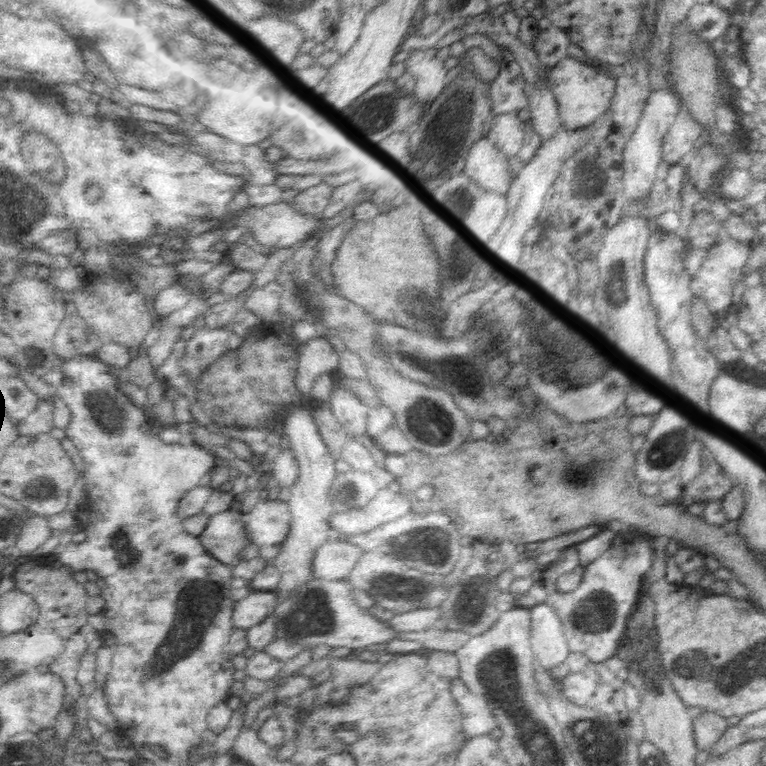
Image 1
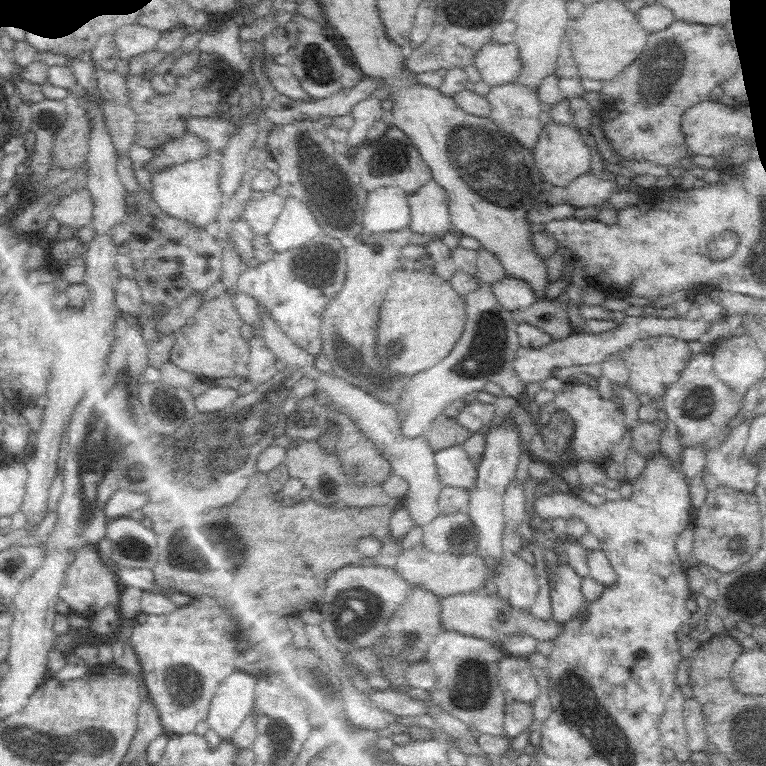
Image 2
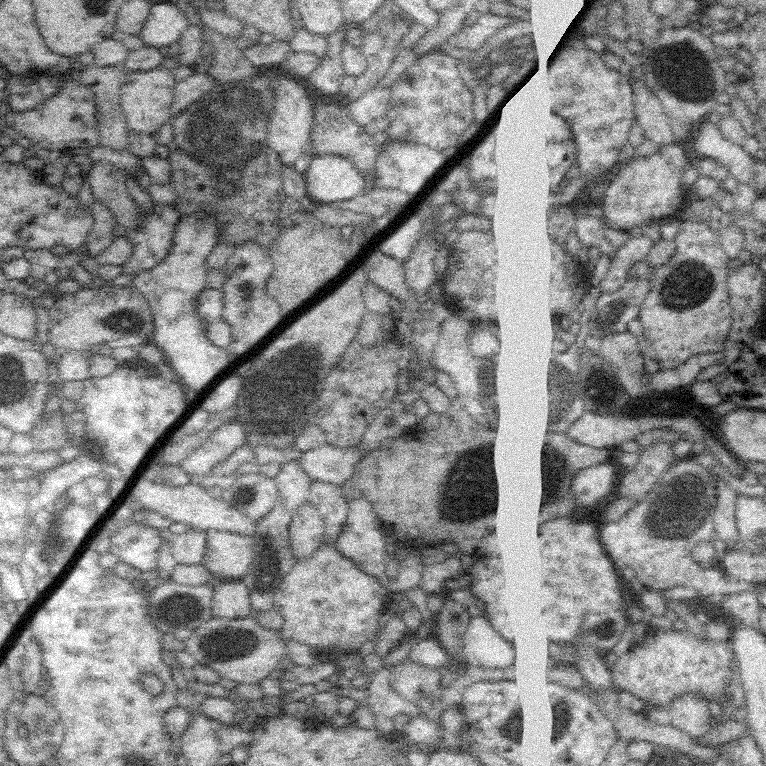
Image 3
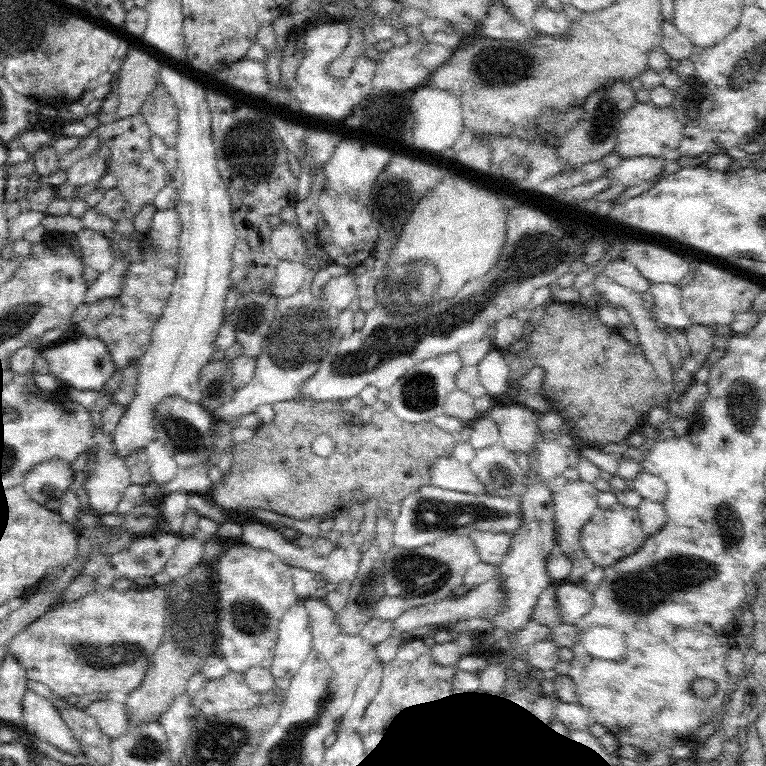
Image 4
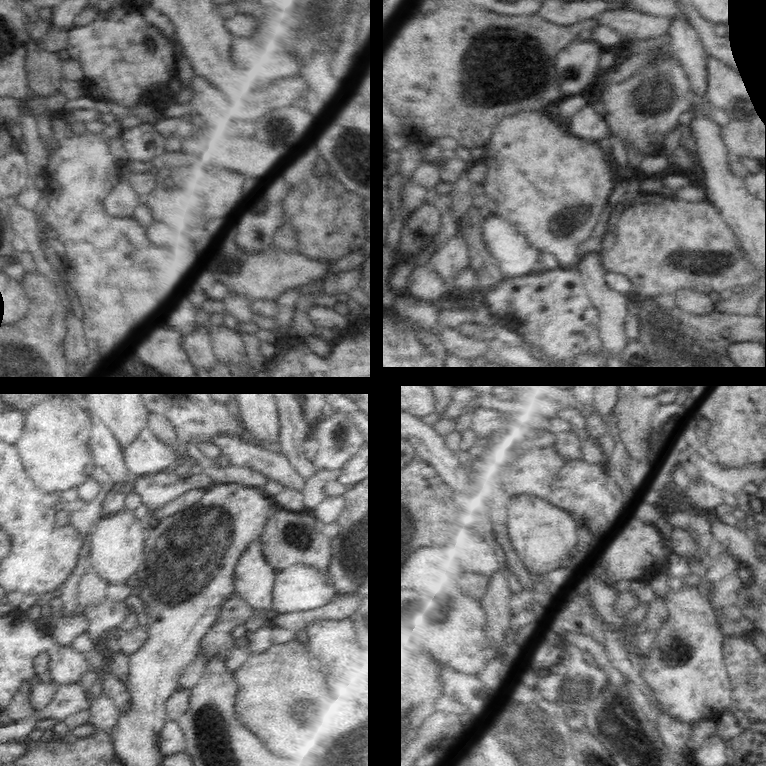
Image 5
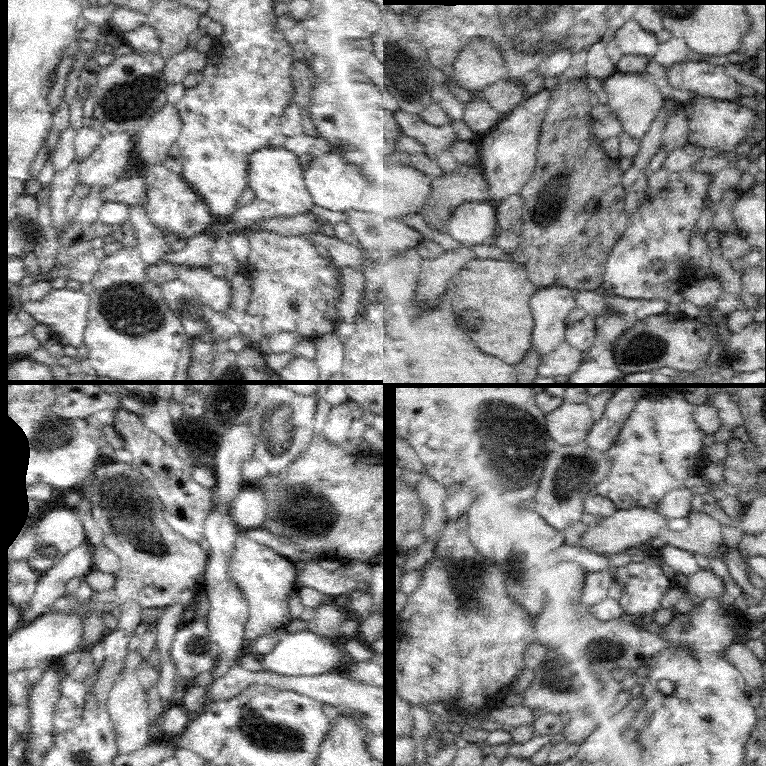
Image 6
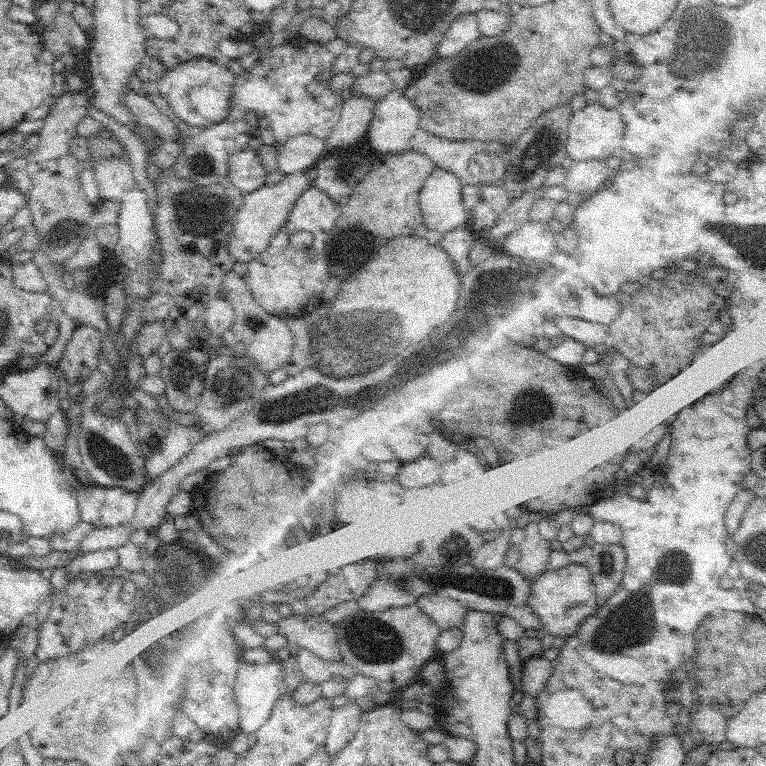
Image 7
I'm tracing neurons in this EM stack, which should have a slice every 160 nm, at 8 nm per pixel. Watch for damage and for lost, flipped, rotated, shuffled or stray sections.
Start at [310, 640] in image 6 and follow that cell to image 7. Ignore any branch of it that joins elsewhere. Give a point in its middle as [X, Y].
[257, 686]

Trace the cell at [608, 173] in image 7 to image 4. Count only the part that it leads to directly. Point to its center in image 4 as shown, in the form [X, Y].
[635, 171]

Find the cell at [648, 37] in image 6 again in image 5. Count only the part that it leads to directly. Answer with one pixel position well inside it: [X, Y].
[146, 454]

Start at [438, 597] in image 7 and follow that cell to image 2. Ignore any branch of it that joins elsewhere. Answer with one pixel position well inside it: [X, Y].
[490, 617]

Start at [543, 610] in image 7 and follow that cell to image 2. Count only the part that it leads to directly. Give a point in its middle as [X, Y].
[565, 587]

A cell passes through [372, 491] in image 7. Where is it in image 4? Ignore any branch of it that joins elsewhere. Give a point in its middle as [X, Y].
[450, 474]

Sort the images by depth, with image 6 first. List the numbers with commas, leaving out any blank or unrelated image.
6, 3, 5, 2, 1, 4, 7

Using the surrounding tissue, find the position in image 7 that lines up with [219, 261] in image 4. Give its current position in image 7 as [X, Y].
[151, 299]

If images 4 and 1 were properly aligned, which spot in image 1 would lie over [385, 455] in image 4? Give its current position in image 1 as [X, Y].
[475, 493]

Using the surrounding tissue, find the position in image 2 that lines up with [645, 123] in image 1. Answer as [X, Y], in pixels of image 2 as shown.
[108, 203]

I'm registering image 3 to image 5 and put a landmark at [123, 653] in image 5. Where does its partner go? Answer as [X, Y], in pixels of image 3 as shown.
[162, 217]

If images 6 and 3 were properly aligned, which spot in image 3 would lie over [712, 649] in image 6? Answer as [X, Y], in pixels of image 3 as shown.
[72, 614]

